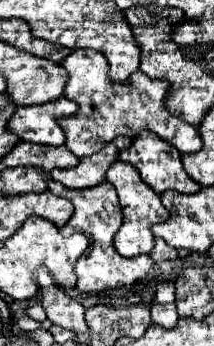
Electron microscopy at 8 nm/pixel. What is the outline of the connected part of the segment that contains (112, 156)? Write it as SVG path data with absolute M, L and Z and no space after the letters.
M119 137L115 143L109 143L99 151L99 155L91 155L91 159L81 159L81 163L73 169L53 169L51 177L65 187L71 189L89 189L105 181L105 173L119 159L119 153L131 145L129 137Z

